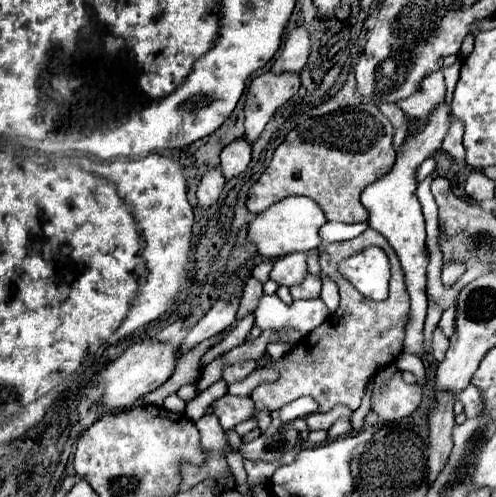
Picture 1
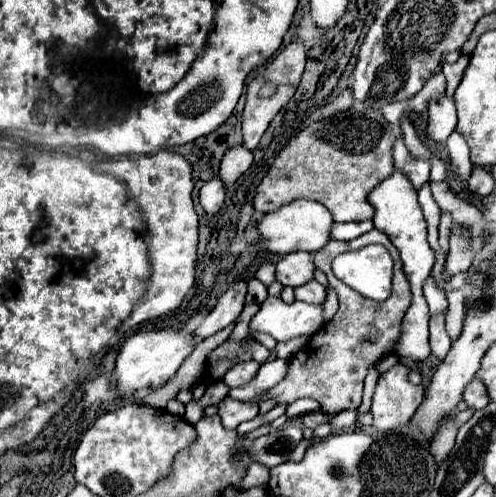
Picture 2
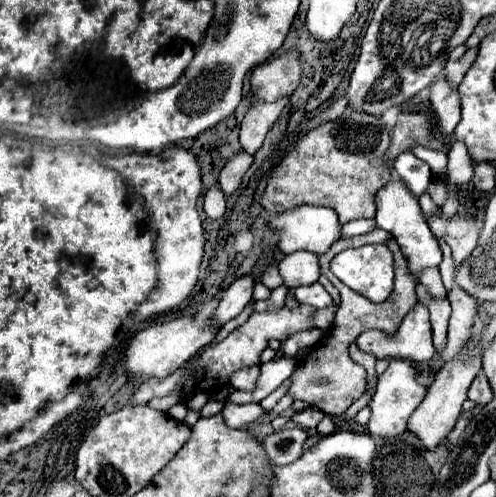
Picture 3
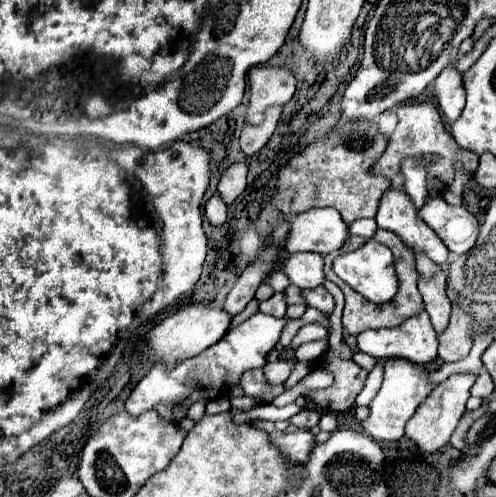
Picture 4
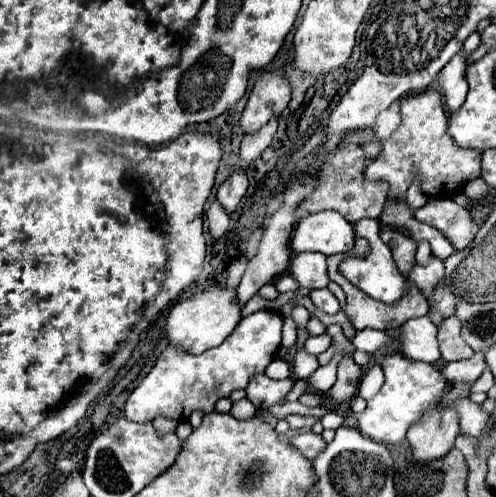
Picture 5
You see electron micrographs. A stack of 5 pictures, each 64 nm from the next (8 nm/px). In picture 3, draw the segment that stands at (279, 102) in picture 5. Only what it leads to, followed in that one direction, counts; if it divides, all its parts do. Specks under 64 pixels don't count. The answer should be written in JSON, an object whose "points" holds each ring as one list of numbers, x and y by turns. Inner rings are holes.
{"points":[[288,50,276,60,258,66,252,72,252,90,256,98,274,102,280,96,290,96,302,78,302,58,298,50]]}

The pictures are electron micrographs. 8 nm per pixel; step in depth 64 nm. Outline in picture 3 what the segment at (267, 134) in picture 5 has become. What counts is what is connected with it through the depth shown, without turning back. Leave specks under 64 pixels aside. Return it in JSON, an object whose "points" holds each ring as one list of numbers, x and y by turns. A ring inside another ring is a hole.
{"points":[[288,96,278,98,276,102,252,100,242,124,240,124,240,144,248,154,254,154,262,142,266,132,272,128,276,118,280,116,282,108,288,104]]}

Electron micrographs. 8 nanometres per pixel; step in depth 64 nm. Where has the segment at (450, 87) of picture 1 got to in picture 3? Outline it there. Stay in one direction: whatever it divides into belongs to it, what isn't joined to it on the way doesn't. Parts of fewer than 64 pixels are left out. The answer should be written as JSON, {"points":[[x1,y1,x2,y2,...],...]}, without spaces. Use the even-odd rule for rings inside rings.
{"points":[[470,48,470,50,466,50,466,54,464,54,462,58,458,58,458,60,448,60,448,62,446,62,446,66,444,66,444,76,446,76,446,80,450,82,452,88,456,88,456,86,462,82,464,74,466,74,468,68,472,66,474,58,476,58,476,48]]}

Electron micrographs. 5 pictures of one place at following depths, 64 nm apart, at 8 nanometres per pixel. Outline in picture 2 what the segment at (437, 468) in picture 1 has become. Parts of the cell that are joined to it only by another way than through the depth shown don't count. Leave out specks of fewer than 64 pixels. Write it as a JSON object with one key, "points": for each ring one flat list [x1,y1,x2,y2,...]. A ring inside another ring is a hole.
{"points":[[448,418,430,442,430,454,434,456,434,462,438,466,448,458,448,454,454,446,454,438,456,438,456,422,452,418]]}

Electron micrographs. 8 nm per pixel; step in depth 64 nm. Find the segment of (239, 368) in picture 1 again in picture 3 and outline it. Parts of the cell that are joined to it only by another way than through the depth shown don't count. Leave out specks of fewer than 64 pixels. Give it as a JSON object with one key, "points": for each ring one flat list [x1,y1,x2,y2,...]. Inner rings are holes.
{"points":[[248,366,248,368,240,368,234,374,230,374,230,386,238,388,238,390,252,390,256,384,256,378,260,374,260,366]]}

